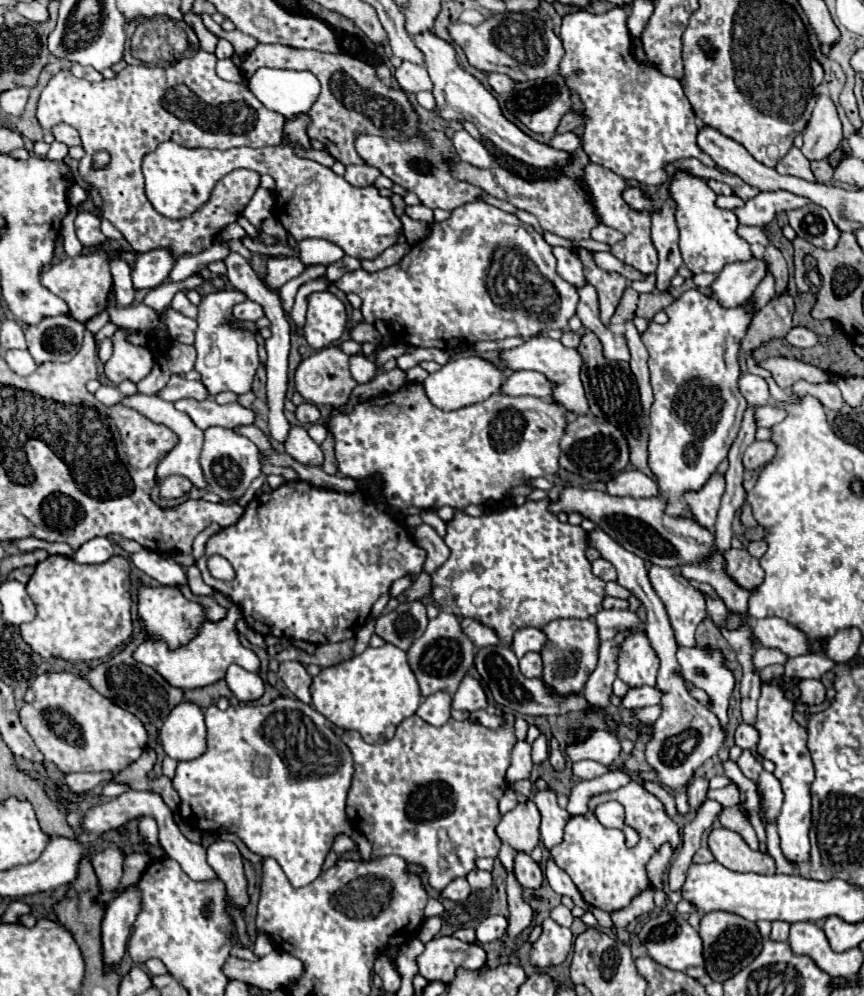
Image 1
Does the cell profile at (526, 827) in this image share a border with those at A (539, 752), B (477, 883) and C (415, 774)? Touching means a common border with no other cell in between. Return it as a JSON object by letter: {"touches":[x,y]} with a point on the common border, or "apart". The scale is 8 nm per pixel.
{"A":"apart","B":"apart","C":{"touches":[495,831]}}

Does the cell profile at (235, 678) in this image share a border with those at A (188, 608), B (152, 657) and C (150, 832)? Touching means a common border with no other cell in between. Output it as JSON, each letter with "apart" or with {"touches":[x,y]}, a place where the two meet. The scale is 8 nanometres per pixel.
{"A":"apart","B":{"touches":[241,667]},"C":"apart"}

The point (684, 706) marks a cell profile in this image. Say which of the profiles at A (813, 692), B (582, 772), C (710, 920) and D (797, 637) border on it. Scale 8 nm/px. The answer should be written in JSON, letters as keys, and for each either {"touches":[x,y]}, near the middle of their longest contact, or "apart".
{"A":"apart","B":"apart","C":"apart","D":"apart"}

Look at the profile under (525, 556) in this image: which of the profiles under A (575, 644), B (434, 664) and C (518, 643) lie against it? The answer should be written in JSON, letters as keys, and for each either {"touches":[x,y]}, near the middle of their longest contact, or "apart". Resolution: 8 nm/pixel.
{"A":{"touches":[567,618]},"B":{"touches":[452,612]},"C":{"touches":[521,628]}}

